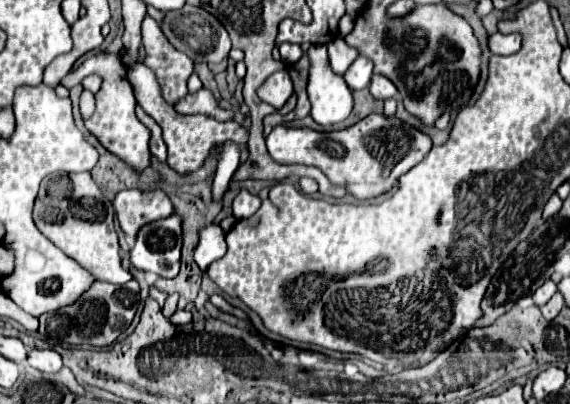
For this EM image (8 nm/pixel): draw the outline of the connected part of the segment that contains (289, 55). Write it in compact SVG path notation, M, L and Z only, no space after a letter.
M282 44L280 46L280 56L282 56L282 62L288 66L288 64L294 64L298 62L298 58L302 58L306 52L298 46L298 44Z

